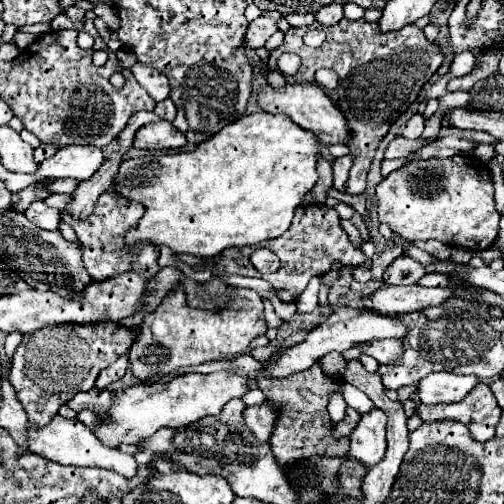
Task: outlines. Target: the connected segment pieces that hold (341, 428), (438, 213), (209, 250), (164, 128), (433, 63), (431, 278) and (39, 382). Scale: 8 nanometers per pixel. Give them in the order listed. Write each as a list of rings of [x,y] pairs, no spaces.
[[[353,408],[345,410],[345,418],[341,422],[333,422],[333,436],[341,438],[341,436],[349,436],[349,432],[355,428],[359,414]]]
[[[471,154],[413,160],[383,178],[375,190],[379,222],[389,224],[397,236],[409,242],[439,240],[449,246],[485,250],[499,234],[489,168]]]
[[[255,112],[245,114],[221,132],[201,142],[193,152],[141,156],[125,160],[117,174],[117,188],[121,196],[141,202],[145,214],[137,228],[127,232],[127,244],[147,240],[151,244],[165,244],[177,254],[193,254],[199,258],[213,258],[225,248],[253,246],[269,238],[281,236],[293,218],[293,212],[303,204],[305,194],[317,184],[317,160],[321,146],[313,132],[299,128],[285,114]]]
[[[159,120],[139,130],[133,146],[143,148],[143,150],[171,150],[171,148],[179,150],[187,146],[187,140],[185,136],[181,136],[181,132],[173,128],[171,122]]]
[[[343,18],[335,26],[321,26],[327,32],[327,40],[319,48],[303,44],[305,28],[289,28],[285,42],[275,48],[267,60],[271,70],[277,70],[277,60],[285,52],[301,56],[301,66],[295,76],[287,76],[287,82],[313,82],[313,74],[319,68],[333,68],[339,74],[339,86],[329,92],[335,106],[345,114],[351,138],[347,146],[353,154],[353,166],[349,170],[347,194],[361,194],[367,188],[367,172],[371,160],[389,126],[417,100],[421,88],[443,64],[443,52],[435,42],[429,42],[421,28],[409,24],[397,32],[381,32],[377,22],[347,20]]]
[[[425,274],[419,282],[417,282],[419,286],[447,286],[449,284],[449,276],[445,276],[445,274]]]
[[[113,322],[61,324],[25,334],[11,358],[9,378],[19,402],[29,416],[29,422],[37,426],[49,424],[63,402],[67,402],[79,390],[91,390],[95,386],[97,374],[119,356],[127,354],[133,340],[135,332],[117,328]]]

